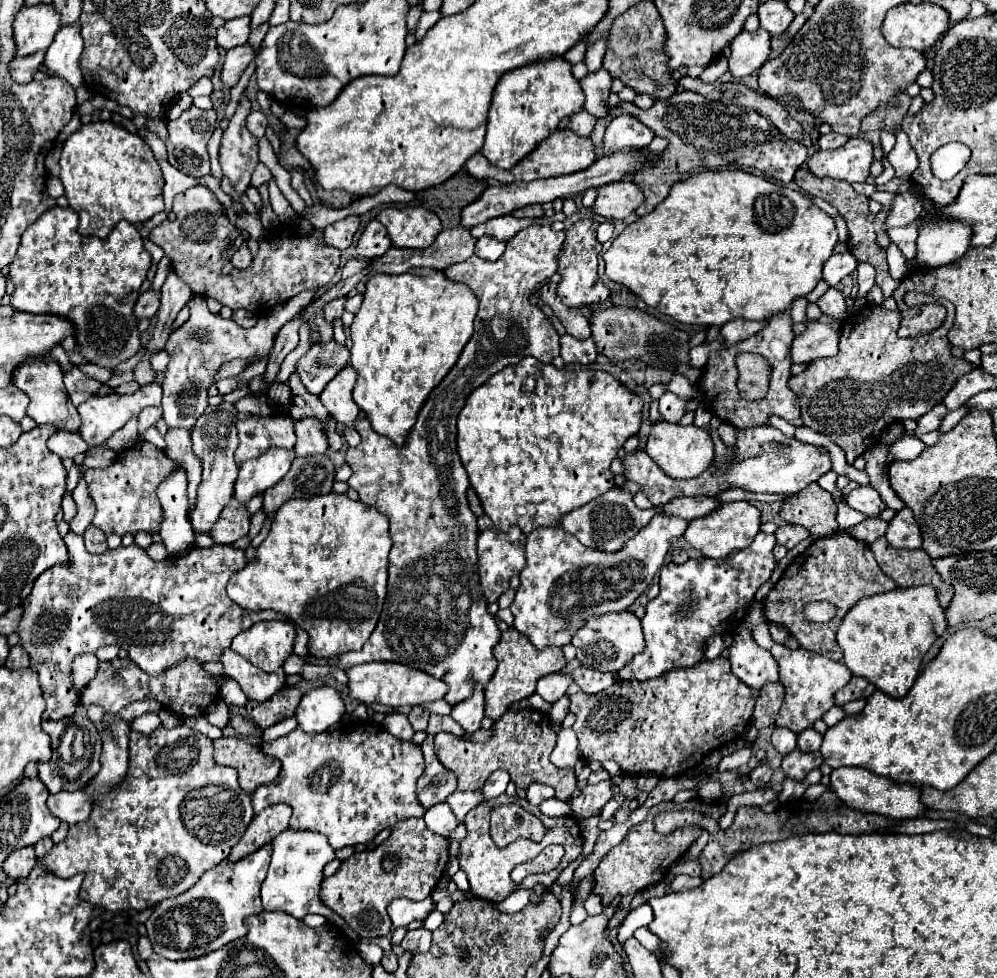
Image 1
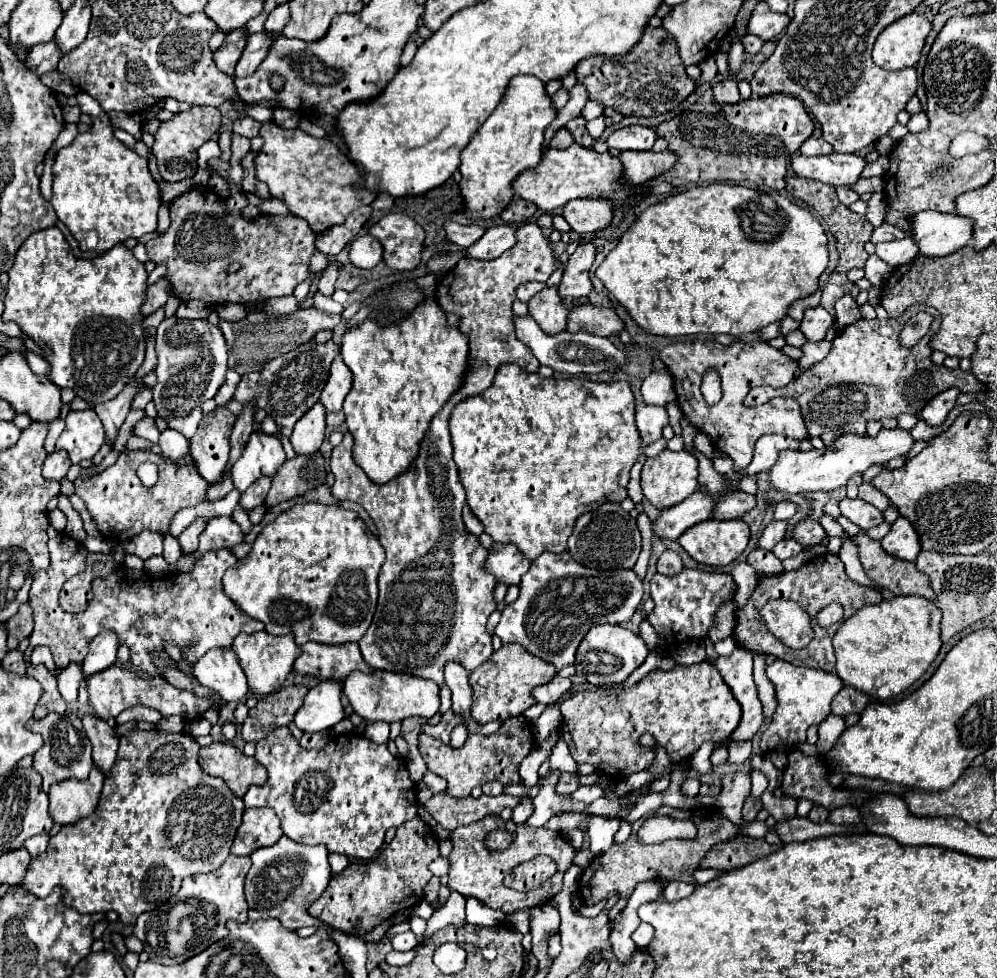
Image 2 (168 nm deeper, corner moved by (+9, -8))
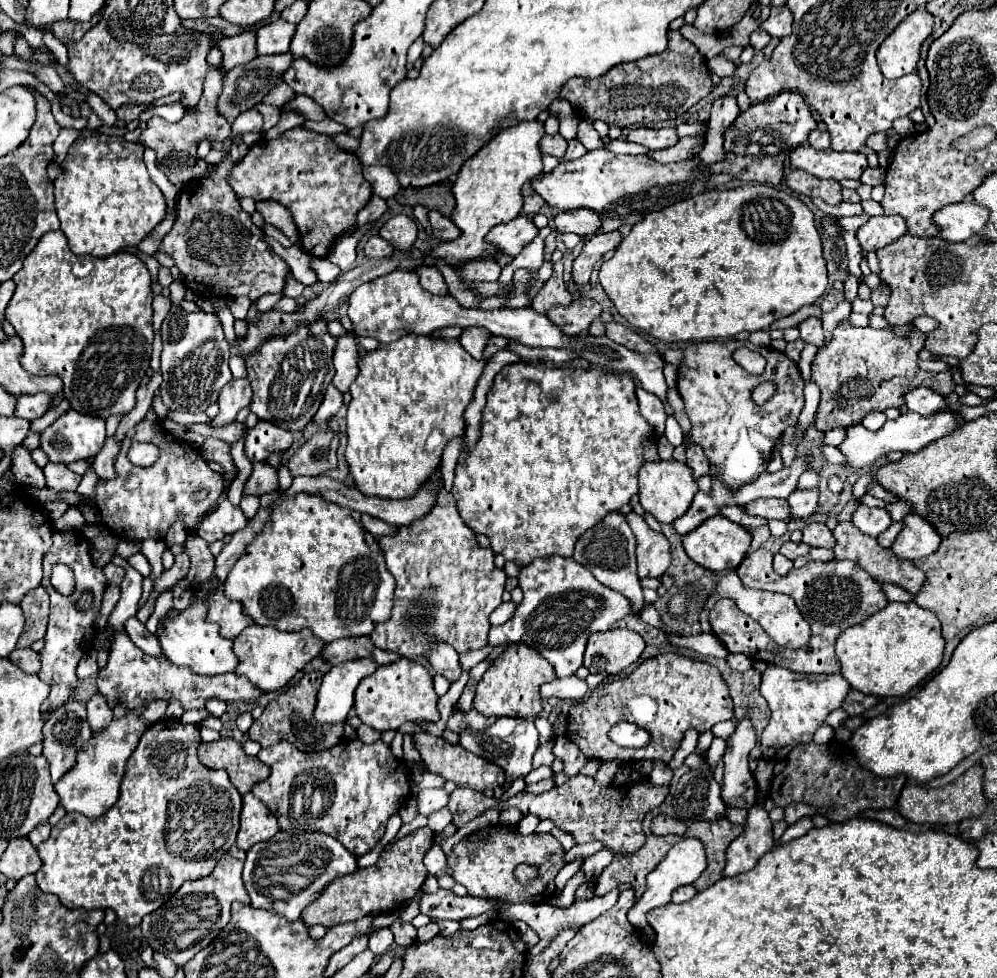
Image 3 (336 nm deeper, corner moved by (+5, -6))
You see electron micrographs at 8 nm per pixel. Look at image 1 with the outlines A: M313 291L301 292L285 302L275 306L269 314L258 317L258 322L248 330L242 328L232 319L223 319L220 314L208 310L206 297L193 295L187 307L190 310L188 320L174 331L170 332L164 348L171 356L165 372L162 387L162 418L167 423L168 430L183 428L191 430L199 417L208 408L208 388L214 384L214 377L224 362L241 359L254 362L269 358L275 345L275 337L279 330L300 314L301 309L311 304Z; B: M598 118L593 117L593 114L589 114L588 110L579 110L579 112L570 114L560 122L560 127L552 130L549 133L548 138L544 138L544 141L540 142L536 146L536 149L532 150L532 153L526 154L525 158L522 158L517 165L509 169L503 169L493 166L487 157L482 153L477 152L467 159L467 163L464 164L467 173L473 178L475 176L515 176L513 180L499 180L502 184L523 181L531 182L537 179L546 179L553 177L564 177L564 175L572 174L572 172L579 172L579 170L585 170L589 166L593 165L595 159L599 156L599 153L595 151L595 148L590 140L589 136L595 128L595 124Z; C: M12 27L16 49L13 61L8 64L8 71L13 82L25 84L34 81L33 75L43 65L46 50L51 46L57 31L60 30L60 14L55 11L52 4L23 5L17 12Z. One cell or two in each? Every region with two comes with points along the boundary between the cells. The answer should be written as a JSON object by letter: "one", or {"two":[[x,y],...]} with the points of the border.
{"A":"one","B":{"two":[[559,127],[570,129],[574,133],[588,138]]},"C":{"two":[[45,52],[39,51],[28,56],[14,57]]}}

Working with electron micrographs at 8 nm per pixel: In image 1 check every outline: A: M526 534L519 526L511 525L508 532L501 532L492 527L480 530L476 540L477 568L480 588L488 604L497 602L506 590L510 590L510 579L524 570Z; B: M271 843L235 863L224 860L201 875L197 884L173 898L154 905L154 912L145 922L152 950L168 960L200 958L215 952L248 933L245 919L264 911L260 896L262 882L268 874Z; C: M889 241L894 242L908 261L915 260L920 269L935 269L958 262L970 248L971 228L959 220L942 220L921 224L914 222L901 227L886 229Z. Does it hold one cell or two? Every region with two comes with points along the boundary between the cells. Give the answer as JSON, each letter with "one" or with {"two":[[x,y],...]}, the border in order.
{"A":"one","B":"one","C":{"two":[[918,225],[915,242],[914,259]]}}

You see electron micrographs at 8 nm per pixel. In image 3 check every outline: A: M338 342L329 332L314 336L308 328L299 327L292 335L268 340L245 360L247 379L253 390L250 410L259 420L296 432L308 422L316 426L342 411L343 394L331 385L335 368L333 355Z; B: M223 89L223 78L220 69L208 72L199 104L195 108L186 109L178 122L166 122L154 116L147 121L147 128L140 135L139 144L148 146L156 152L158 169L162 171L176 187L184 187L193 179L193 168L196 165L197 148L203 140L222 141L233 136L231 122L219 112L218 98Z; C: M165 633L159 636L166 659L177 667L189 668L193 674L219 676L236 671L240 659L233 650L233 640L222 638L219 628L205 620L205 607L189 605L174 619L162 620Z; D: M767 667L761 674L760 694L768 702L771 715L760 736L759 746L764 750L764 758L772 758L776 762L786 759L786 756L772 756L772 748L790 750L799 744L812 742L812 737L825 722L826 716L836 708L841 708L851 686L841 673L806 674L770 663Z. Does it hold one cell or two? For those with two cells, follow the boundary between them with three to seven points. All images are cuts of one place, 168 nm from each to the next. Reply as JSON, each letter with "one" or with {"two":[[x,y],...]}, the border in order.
{"A":{"two":[[330,385],[323,393],[323,398],[311,421]]},"B":"one","C":"one","D":"one"}

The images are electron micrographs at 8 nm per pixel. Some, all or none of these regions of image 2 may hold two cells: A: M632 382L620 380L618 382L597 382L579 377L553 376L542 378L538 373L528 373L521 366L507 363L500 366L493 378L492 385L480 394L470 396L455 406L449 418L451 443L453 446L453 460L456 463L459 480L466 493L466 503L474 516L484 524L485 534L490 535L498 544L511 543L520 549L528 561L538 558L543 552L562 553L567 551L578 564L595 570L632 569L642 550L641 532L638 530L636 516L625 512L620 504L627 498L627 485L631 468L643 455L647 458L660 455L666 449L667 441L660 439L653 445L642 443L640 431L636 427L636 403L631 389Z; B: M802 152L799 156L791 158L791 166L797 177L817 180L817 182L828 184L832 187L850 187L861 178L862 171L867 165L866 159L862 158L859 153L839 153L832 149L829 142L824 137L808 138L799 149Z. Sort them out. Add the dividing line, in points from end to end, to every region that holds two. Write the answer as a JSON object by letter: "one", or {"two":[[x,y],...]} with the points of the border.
{"A":{"two":[[619,504],[607,501],[586,511],[573,525],[571,534],[566,541],[567,550]]},"B":{"two":[[832,150],[830,153],[821,155],[808,156],[801,154]]}}

